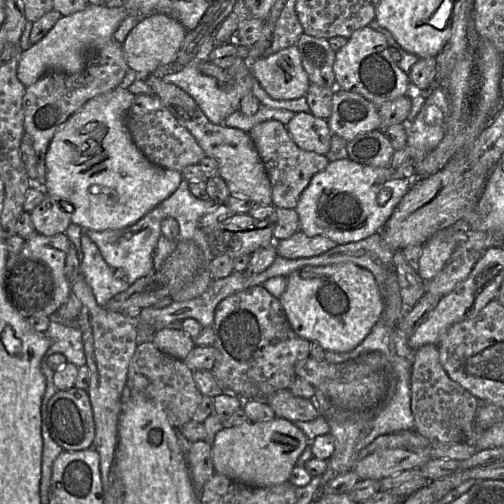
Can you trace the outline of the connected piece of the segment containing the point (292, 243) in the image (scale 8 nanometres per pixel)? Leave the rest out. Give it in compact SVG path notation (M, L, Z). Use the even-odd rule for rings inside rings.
M301 231L290 238L277 242L277 255L287 259L310 258L319 256L338 244L328 237L307 236Z

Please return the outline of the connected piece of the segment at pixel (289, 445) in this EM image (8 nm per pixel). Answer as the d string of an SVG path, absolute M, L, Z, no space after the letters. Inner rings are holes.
M273 418L264 422L246 422L219 431L211 445L212 460L215 472L250 487L270 487L289 481L291 472L304 449L311 443L306 435L290 422Z

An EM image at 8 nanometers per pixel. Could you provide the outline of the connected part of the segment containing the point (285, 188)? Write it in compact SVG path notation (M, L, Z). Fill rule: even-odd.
M267 120L256 124L250 130L250 136L270 179L272 205L276 208L295 209L311 179L324 170L330 161L326 155L299 148L290 136L287 126L278 120Z

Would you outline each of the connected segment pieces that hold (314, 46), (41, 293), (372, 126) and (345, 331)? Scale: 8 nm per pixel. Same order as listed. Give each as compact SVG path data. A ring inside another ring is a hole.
M303 32L296 46L299 49L302 65L308 74L310 83L335 89L334 62L336 53L330 47L329 39L317 38Z
M35 233L26 239L23 249L18 254L7 258L4 288L9 302L20 315L26 318L31 316L54 316L68 299L72 286L65 275L65 263L69 249L70 241L64 233L54 236Z
M334 91L332 113L327 119L332 134L349 142L362 133L380 129L378 106L358 93Z
M354 263L298 269L287 277L286 290L279 300L295 334L337 353L350 352L360 345L384 310L374 275Z

